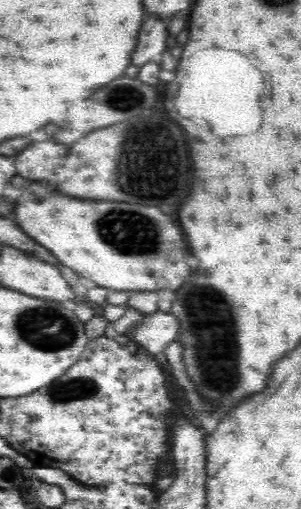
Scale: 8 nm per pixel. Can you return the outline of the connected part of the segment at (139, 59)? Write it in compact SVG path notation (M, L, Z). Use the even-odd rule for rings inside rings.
M142 21L138 45L132 53L132 65L144 65L145 63L157 60L161 53L166 51L166 21Z

